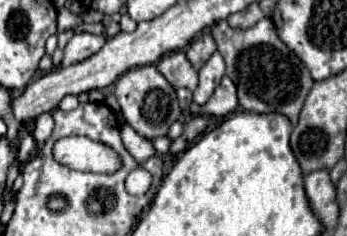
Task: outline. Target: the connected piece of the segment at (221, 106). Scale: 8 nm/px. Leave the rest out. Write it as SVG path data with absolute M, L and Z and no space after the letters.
M224 77L222 83L216 87L214 95L210 97L208 103L204 105L196 105L192 103L190 105L190 111L192 113L200 113L200 115L212 115L212 117L224 117L232 111L236 111L238 107L238 97L236 97L236 85Z

